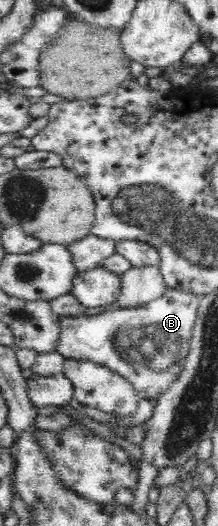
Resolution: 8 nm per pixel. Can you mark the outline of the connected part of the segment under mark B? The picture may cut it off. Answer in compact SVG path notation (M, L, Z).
M167 287L159 298L142 307L127 308L115 303L109 310L97 315L61 317L62 328L56 352L64 359L89 360L101 367L105 366L132 383L139 399L158 400L182 374L186 356L190 352L200 299L197 295Z

